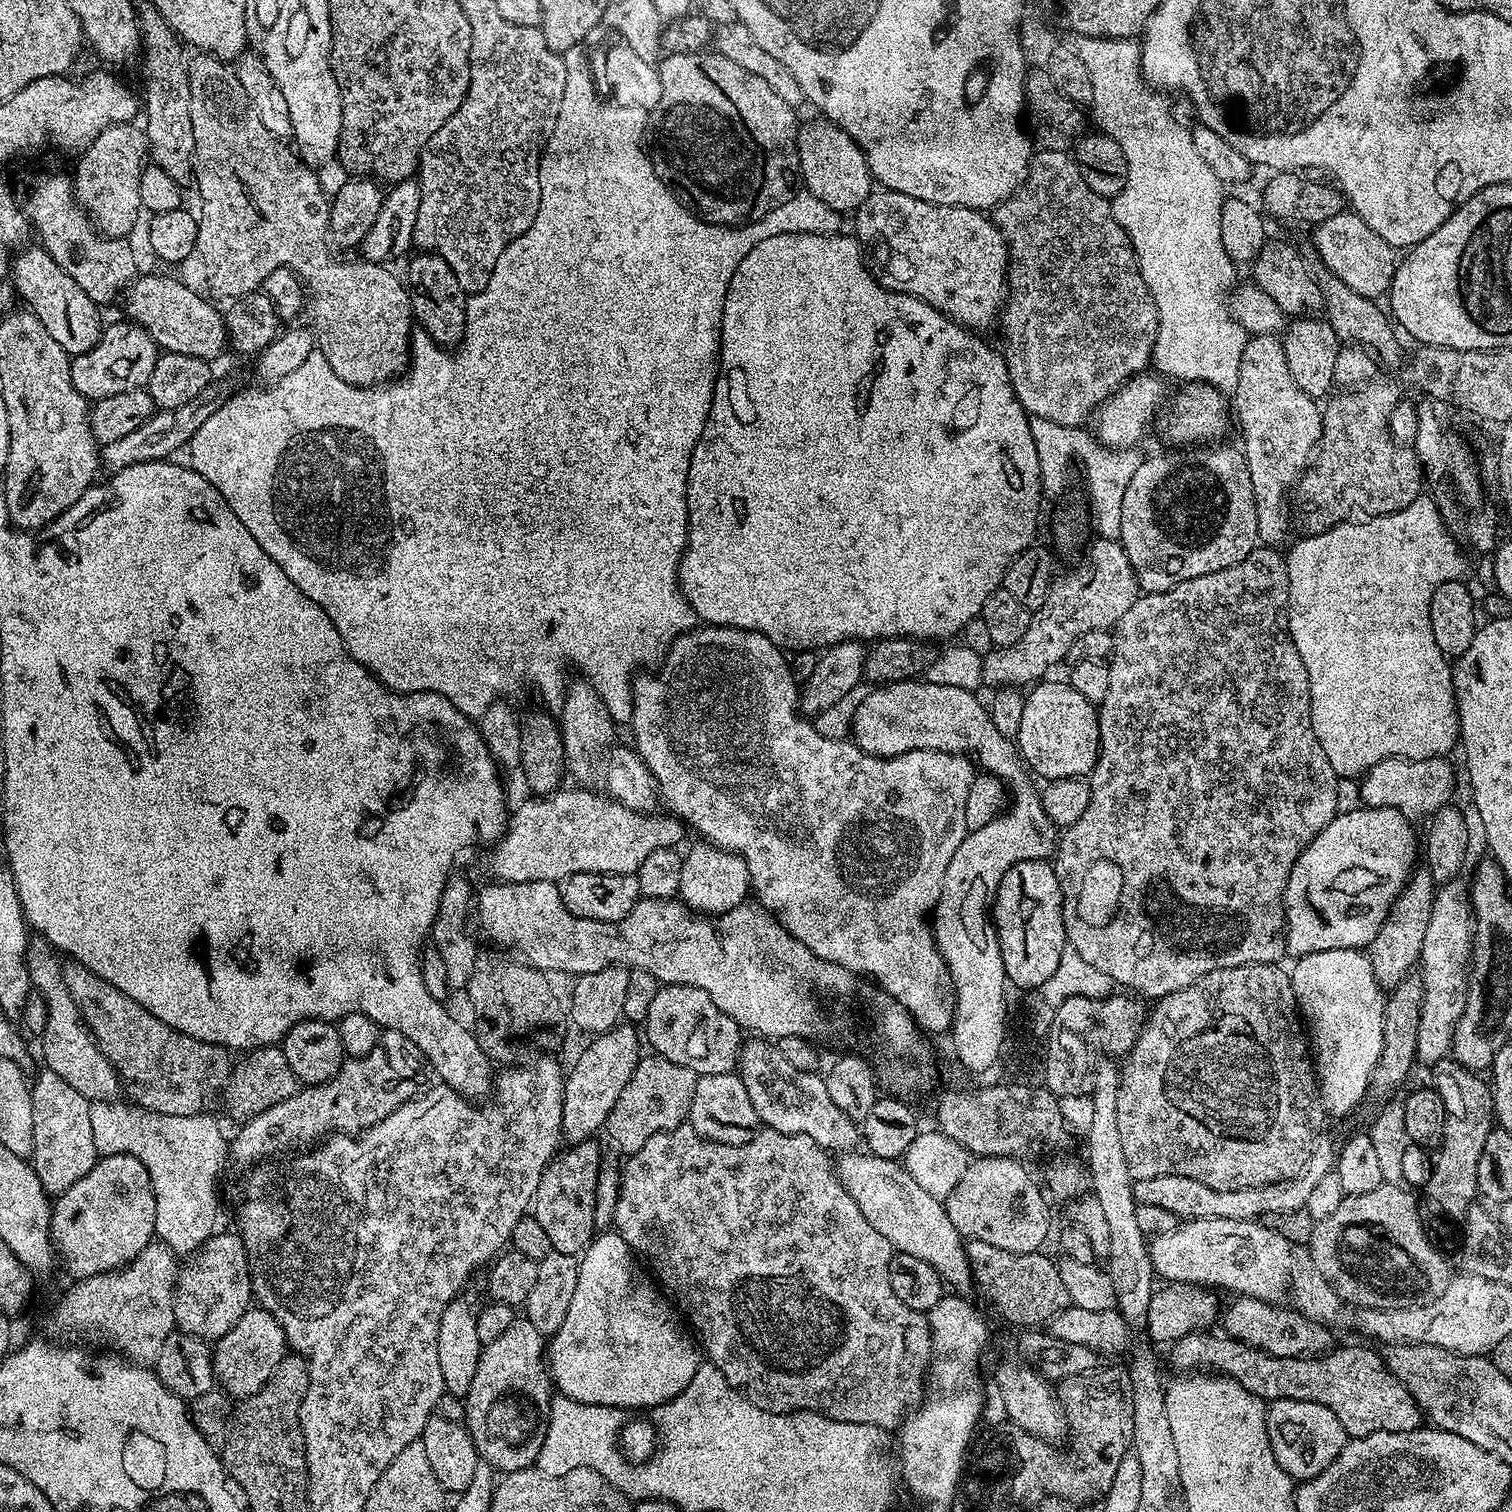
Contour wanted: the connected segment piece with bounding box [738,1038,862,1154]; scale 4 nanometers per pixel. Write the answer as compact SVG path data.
M748 1038L743 1041L738 1061L738 1075L750 1094L750 1102L754 1102L754 1110L758 1110L758 1118L765 1128L773 1128L782 1134L806 1134L818 1142L818 1146L834 1154L851 1152L861 1143L862 1132L857 1121L852 1120L830 1098L826 1090L823 1075L814 1072L803 1072L795 1068L776 1048L775 1043L767 1038Z

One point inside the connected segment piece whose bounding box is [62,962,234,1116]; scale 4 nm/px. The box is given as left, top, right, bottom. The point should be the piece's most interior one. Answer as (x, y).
(167, 1072)

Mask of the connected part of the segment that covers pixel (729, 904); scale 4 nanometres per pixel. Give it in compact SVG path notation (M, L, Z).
M698 840L682 858L683 868L679 883L679 897L693 911L719 916L742 904L749 895L751 880L745 860L735 852L719 849L707 841Z

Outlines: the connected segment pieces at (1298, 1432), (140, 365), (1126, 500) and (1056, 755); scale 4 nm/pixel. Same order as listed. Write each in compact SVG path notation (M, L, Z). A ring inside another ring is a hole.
M1274 1400L1267 1405L1266 1430L1270 1438L1270 1446L1274 1450L1274 1458L1283 1466L1293 1481L1303 1482L1322 1474L1334 1458L1343 1450L1346 1443L1346 1433L1342 1422L1334 1414L1334 1410L1326 1410L1326 1406L1318 1406L1314 1402L1302 1402L1301 1400Z
M120 318L117 324L112 324L100 333L100 341L95 344L83 356L71 357L72 384L89 402L95 402L102 398L110 398L114 394L134 392L143 389L150 382L150 374L154 374L156 360L162 355L161 349L156 347L154 338L150 338L148 331L140 324L134 324L127 319Z
M1228 444L1188 446L1183 450L1168 450L1161 456L1141 459L1140 465L1122 494L1120 535L1136 580L1145 593L1165 592L1178 582L1226 570L1246 558L1258 544L1258 518L1250 470L1243 451Z
M1052 679L1037 683L1031 689L1033 692L1029 691L1025 695L1022 726L1018 726L1015 743L1025 765L1035 775L1037 772L1038 775L1044 776L1045 781L1087 777L1096 765L1100 753L1097 705L1082 698L1082 694L1078 694L1078 690L1074 690L1071 684L1059 684Z

